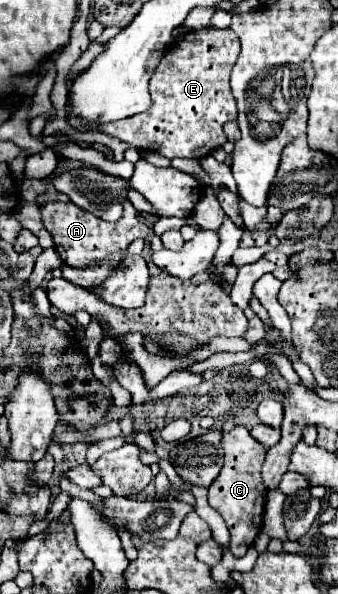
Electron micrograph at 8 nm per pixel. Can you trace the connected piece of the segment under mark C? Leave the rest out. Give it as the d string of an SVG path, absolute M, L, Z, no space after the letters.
M235 427L229 433L223 433L223 451L225 451L225 465L209 487L209 505L219 511L225 519L229 533L231 533L231 553L235 557L243 557L247 549L253 545L257 533L263 525L263 509L265 509L265 495L267 487L263 487L261 467L265 459L265 447L257 443L245 427Z

